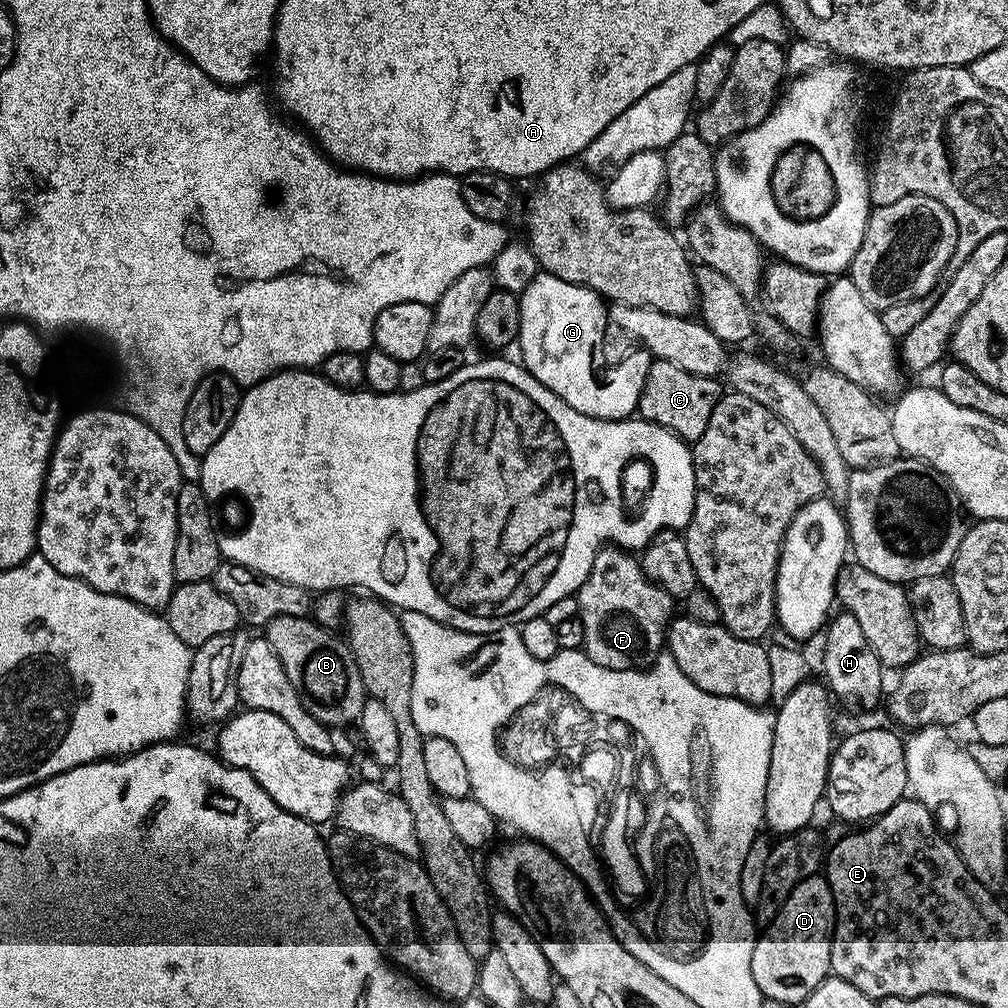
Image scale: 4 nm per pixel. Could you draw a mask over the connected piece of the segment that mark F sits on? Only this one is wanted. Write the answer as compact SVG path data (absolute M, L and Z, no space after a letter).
M615 546L601 548L594 558L594 566L586 582L580 587L575 598L580 607L578 615L584 635L582 651L591 660L598 662L598 666L606 666L610 670L643 669L651 665L656 657L665 651L666 626L674 619L674 613L678 608L677 601L673 600L670 594L666 594L666 590L650 582L650 578L646 578L646 574L640 569L639 559L631 551Z

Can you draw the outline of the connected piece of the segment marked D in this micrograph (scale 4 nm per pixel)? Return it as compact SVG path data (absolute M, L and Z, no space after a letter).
M817 874L807 876L786 898L782 910L757 935L750 970L758 990L766 1000L803 1005L808 995L827 980L831 970L832 930L836 927L836 907L827 879Z

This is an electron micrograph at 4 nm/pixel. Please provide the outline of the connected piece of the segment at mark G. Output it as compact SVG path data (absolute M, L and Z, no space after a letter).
M541 271L540 276L533 278L529 284L523 285L520 297L520 334L518 337L519 359L528 373L542 386L546 386L562 402L566 402L574 410L599 420L627 420L639 409L642 386L646 382L646 374L653 362L653 355L647 350L636 350L625 358L621 364L612 364L608 372L600 372L604 368L604 331L609 331L610 321L605 301L592 289L566 282L548 272Z

